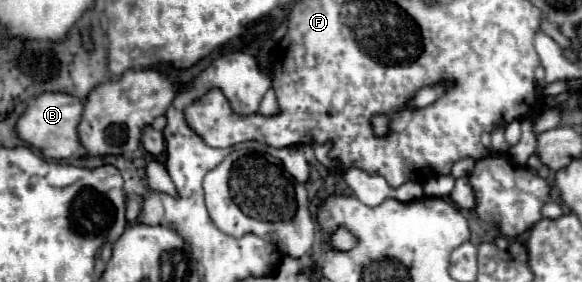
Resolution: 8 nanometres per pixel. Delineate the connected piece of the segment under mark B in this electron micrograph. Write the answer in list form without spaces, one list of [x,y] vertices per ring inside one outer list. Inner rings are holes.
[[[60,92],[40,94],[38,98],[34,98],[28,104],[26,112],[18,118],[16,134],[28,146],[40,150],[46,160],[64,160],[70,156],[78,156],[82,148],[78,144],[76,126],[78,126],[80,116],[82,116],[82,106],[84,106],[82,100],[68,96],[68,94],[60,94]]]

